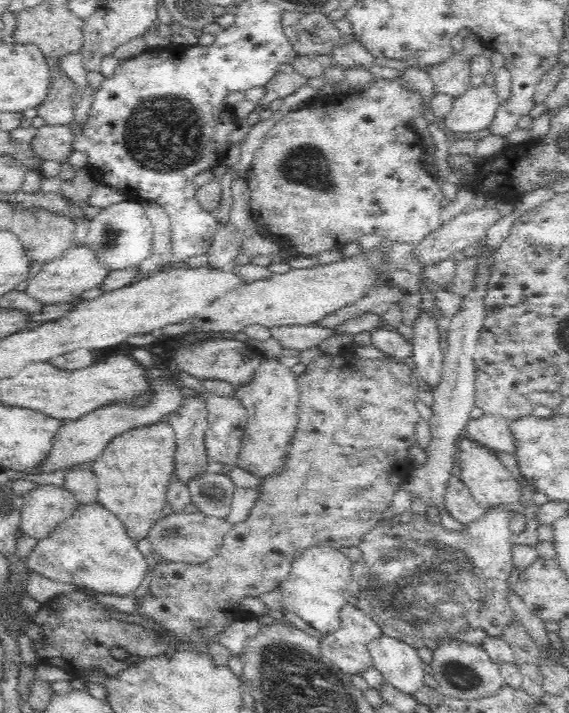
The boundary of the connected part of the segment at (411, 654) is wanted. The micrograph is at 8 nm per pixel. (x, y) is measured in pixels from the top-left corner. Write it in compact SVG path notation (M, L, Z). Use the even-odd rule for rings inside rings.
M382 633L370 640L369 651L373 666L402 693L413 695L425 684L422 658L418 655L417 647L401 636Z

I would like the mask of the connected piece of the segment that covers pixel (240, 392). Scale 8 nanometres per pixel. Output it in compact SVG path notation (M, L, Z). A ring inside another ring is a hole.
M264 356L258 362L258 368L251 373L250 380L235 387L234 396L242 403L243 408L246 408L249 417L245 447L237 466L262 480L268 474L278 472L277 469L283 464L287 445L295 432L300 396L297 374L278 358Z

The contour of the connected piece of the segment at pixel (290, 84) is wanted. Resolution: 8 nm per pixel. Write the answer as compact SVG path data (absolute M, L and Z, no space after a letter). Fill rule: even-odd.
M291 63L283 64L276 72L274 79L264 86L264 97L256 101L258 108L268 109L272 101L280 100L294 94L299 88L307 85L308 78L301 76Z

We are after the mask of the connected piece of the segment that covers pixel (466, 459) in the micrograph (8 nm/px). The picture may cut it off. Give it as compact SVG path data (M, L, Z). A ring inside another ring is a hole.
M463 437L459 442L456 469L459 480L469 489L472 497L484 507L485 511L490 506L498 504L499 501L509 501L509 506L513 512L522 511L522 506L519 504L519 497L521 496L519 482L515 480L490 449Z

